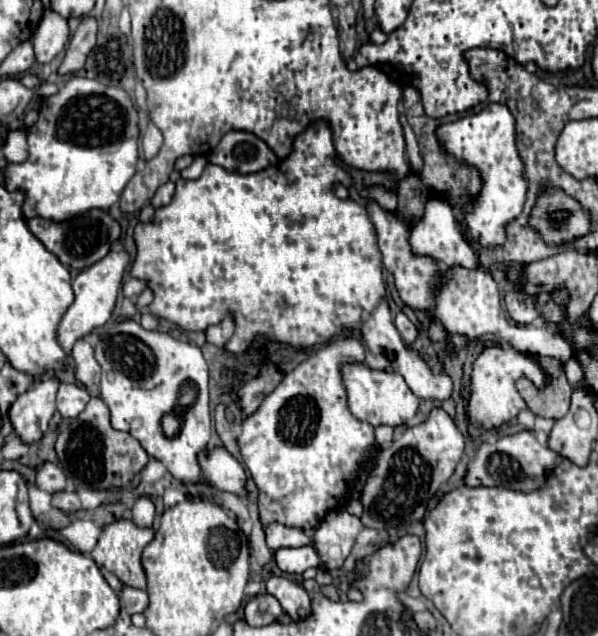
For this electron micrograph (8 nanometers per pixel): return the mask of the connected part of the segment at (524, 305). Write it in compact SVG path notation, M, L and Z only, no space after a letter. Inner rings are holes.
M512 292L506 296L506 308L516 324L532 324L538 318L534 300L518 292Z

